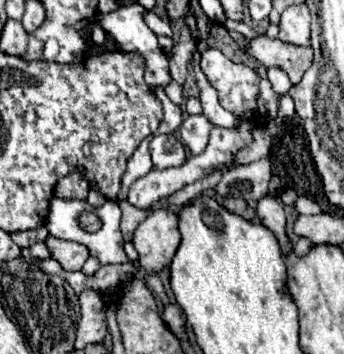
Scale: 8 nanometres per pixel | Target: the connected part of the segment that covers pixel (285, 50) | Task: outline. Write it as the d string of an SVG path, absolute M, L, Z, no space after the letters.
M260 34L258 38L250 40L248 48L250 48L250 54L266 68L272 68L272 66L282 68L290 76L292 84L300 82L304 72L312 66L312 48L286 44L266 34Z

